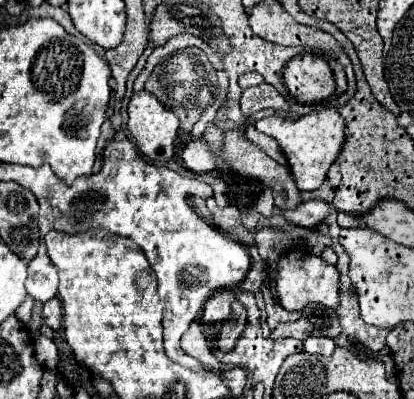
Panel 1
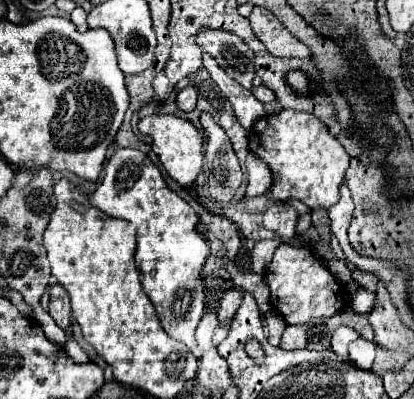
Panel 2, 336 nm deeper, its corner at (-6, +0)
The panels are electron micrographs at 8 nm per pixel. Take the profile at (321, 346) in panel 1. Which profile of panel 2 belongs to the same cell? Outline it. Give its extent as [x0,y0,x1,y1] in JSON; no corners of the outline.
[332,327,358,357]

